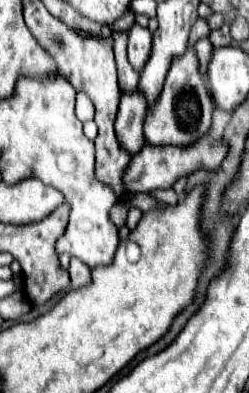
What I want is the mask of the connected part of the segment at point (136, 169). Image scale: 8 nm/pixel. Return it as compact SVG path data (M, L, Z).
M204 135L204 139L200 139L200 143L194 143L192 147L152 147L150 143L146 143L126 167L124 185L128 193L150 193L156 189L170 189L172 183L176 183L176 179L180 179L182 175L190 175L198 169L218 169L224 155L224 139L212 139L210 135Z

